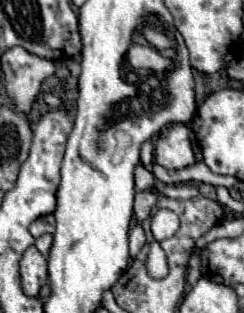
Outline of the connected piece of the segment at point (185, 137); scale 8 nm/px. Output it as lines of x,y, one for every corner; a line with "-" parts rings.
178,123
162,129
158,135
158,141
156,141
154,161
170,171
194,165
190,129
186,125
178,125

